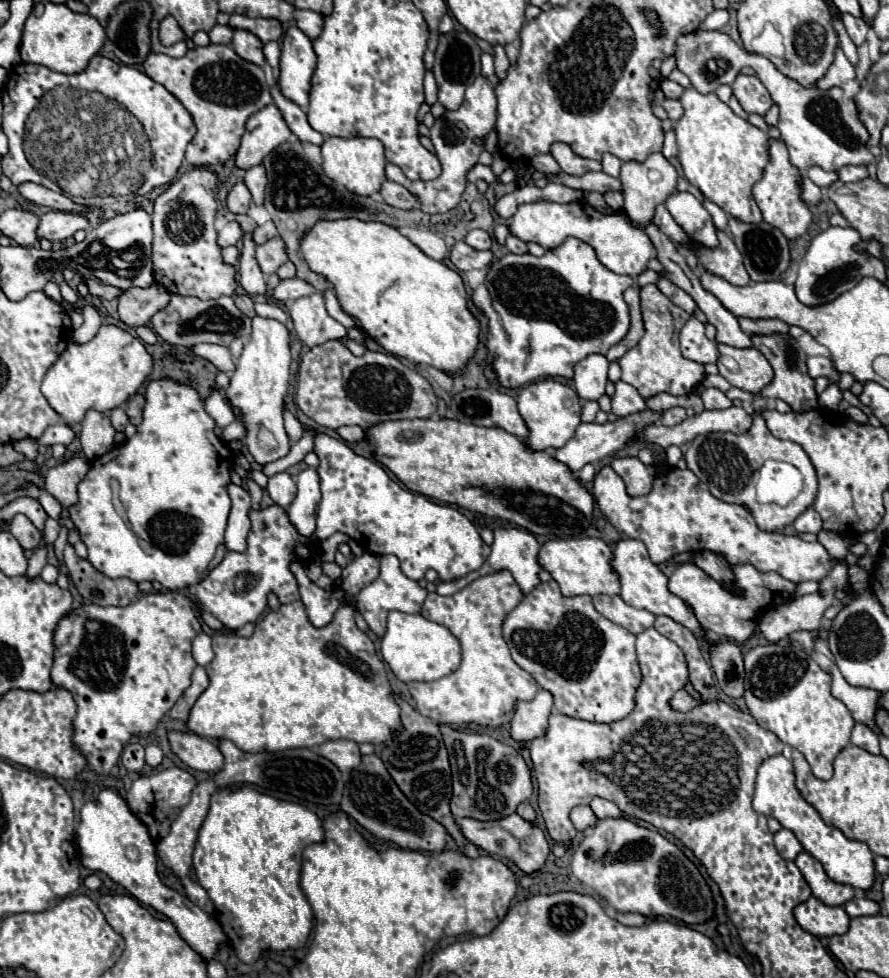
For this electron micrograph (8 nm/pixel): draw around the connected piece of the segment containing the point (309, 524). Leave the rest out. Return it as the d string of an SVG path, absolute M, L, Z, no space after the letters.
M306 468L296 478L298 494L288 510L288 518L298 534L312 538L316 530L316 514L320 504L320 480L314 468Z

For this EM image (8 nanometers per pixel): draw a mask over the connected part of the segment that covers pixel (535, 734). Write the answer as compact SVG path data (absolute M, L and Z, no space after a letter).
M540 690L534 700L516 704L514 718L510 722L510 736L516 742L534 740L546 734L548 716L552 710L552 694Z

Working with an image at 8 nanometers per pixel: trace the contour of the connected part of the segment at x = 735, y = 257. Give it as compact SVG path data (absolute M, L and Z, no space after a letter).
M718 232L720 246L716 250L698 250L698 262L712 274L722 276L734 286L748 286L752 280L744 268L742 254L726 232Z

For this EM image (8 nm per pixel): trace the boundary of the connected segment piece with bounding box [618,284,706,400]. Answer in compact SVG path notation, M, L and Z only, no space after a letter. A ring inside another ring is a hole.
M648 284L640 288L640 300L642 300L642 316L646 334L642 340L630 348L620 360L622 368L622 382L634 386L642 398L652 398L660 392L672 394L672 396L684 396L696 390L696 386L704 380L704 366L698 362L692 362L682 356L680 352L680 328L690 318L682 308L672 304L654 284Z

